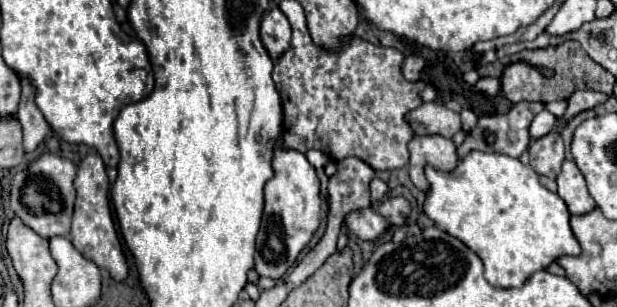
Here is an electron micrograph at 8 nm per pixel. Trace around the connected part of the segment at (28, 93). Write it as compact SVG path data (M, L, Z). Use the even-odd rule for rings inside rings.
M22 77L22 101L18 107L18 121L22 125L24 135L24 153L32 153L50 133L50 125L36 107L34 95L36 95L34 85L26 77Z

